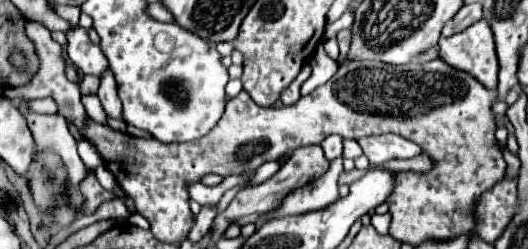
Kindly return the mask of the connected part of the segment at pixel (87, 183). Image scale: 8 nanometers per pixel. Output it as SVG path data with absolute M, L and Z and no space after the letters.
M88 169L88 175L80 181L78 187L80 187L80 193L84 195L84 207L80 207L80 215L92 215L102 203L114 201L114 199L122 199L132 213L136 211L136 207L132 205L132 199L118 185L114 187L114 191L106 191L98 183L98 179L96 179L96 175L94 175L92 169Z

